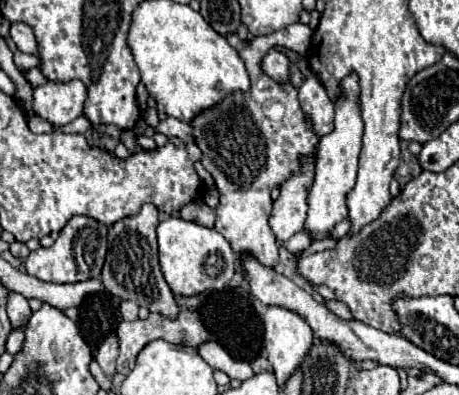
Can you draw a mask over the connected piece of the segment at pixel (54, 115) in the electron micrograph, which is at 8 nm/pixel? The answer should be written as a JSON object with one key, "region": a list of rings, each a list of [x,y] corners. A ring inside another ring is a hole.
{"region":[[[83,81],[51,83],[37,87],[33,91],[33,111],[53,125],[67,125],[83,113],[87,89]]]}

